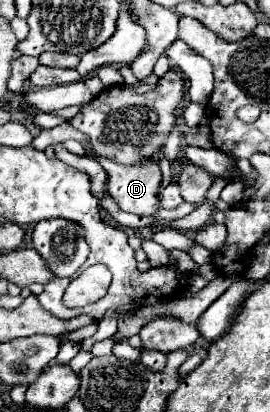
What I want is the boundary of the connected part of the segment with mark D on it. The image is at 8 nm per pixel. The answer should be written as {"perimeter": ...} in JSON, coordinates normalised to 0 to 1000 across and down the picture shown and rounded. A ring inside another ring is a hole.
{"perimeter":[[[570,398],[430,403],[437,432],[400,437],[400,471],[459,515],[511,524],[570,524],[593,510],[593,408]]]}

